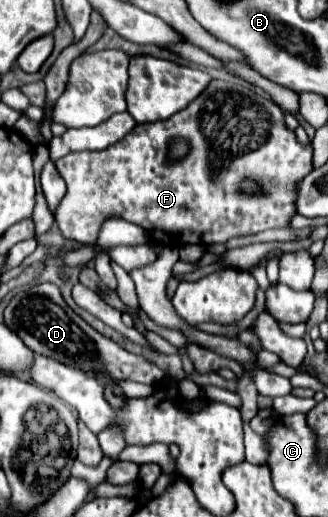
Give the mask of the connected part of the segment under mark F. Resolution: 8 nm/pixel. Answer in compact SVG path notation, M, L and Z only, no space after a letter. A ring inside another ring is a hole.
M212 80L206 86L206 90L196 100L192 100L184 110L176 112L168 120L138 124L134 128L134 132L130 132L130 136L124 136L118 144L112 144L106 150L100 150L100 152L86 152L86 150L84 152L72 152L72 154L60 158L56 162L56 168L58 168L60 176L66 180L66 184L68 184L66 198L60 202L60 206L56 210L60 232L68 240L82 242L82 244L96 244L98 232L100 232L100 224L104 224L110 216L116 216L116 218L124 218L126 222L132 222L136 226L142 226L150 234L150 238L154 242L164 244L164 246L170 246L170 244L176 244L176 246L186 246L186 244L212 246L212 244L224 244L224 242L228 242L234 236L258 234L258 232L270 230L270 228L290 228L290 220L292 220L292 216L296 216L296 212L294 212L294 184L298 184L298 180L302 180L302 176L308 176L308 172L312 170L312 148L310 146L300 146L296 142L294 132L290 132L286 128L286 124L284 124L284 112L278 108L278 104L274 104L270 100L270 96L266 96L266 92L262 92L260 88L256 90L254 86L250 86L250 84L242 82L242 80L228 80L228 82ZM174 140L184 140L190 146L188 154L178 158L178 160L170 158L170 144ZM246 180L254 180L262 188L262 192L244 192L244 182Z

